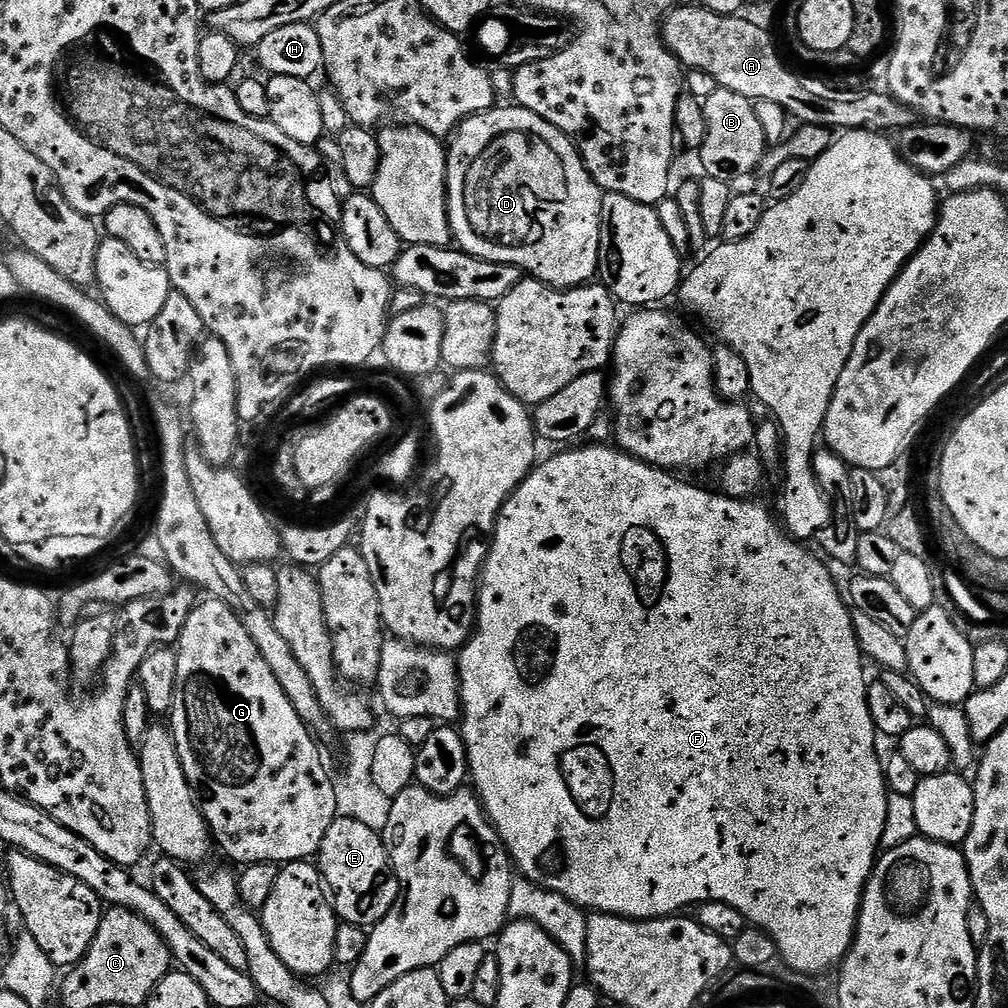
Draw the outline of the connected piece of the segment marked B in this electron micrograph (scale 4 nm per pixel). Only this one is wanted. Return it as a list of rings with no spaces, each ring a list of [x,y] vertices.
[[[717,87],[716,92],[710,94],[710,98],[706,98],[702,103],[706,114],[706,138],[702,147],[698,149],[698,156],[700,156],[701,166],[704,167],[703,175],[737,182],[736,180],[750,175],[752,171],[755,173],[760,163],[763,162],[764,153],[769,147],[768,139],[762,134],[762,126],[758,123],[755,103],[747,100],[742,94],[734,94],[734,90],[726,90],[722,87]]]

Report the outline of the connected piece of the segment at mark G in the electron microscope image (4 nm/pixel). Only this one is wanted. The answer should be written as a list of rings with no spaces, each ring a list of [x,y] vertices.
[[[204,598],[201,604],[199,601],[193,607],[190,618],[186,618],[186,626],[180,631],[176,657],[178,658],[178,670],[176,671],[174,702],[170,713],[170,727],[172,736],[176,740],[178,758],[186,770],[186,778],[190,782],[193,793],[198,797],[200,813],[204,815],[204,820],[208,823],[208,830],[212,834],[213,841],[233,860],[231,861],[233,865],[279,864],[283,866],[311,861],[319,853],[322,838],[326,838],[326,830],[330,830],[330,826],[338,818],[336,786],[333,777],[328,777],[328,768],[324,765],[323,758],[320,757],[320,748],[315,744],[317,741],[313,733],[308,725],[302,722],[302,718],[298,718],[298,710],[290,706],[290,698],[282,694],[282,686],[278,686],[278,678],[270,674],[270,666],[266,666],[266,658],[262,658],[262,654],[258,654],[258,646],[250,642],[250,634],[246,634],[246,626],[242,626],[242,622],[236,617],[236,612],[230,610],[230,606],[226,606],[220,600]]]

